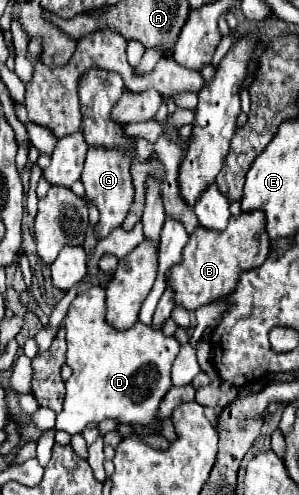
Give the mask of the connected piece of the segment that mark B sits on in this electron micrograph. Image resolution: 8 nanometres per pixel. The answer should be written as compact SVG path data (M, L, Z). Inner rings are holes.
M253 211L231 217L227 229L221 233L197 227L183 249L183 261L167 275L167 287L175 293L175 305L187 311L197 311L207 303L229 297L239 283L239 275L259 267L271 251L271 241L265 235L263 223L263 213Z

